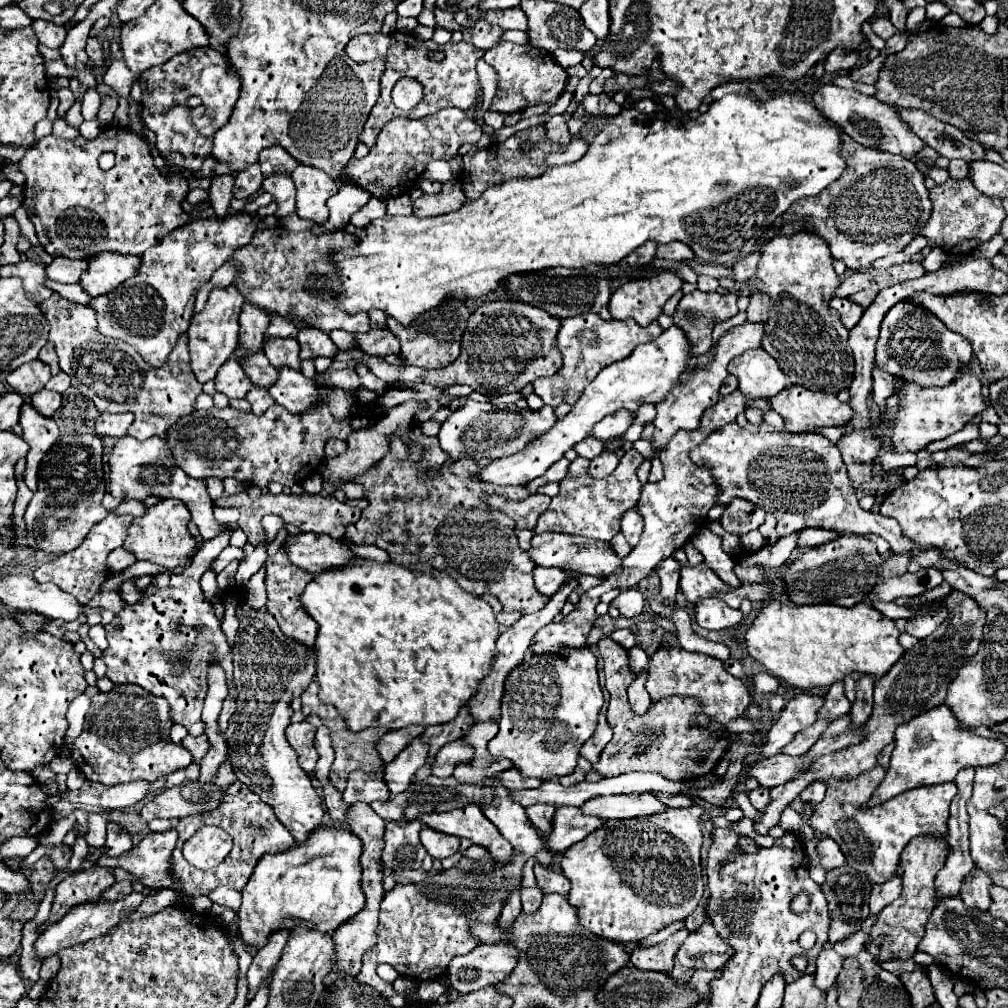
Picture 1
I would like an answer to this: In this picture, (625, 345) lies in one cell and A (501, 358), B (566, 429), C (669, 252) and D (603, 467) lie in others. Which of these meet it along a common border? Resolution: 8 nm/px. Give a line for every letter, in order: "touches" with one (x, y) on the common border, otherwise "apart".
A: touches (561, 356)
B: touches (615, 362)
C: apart
D: apart

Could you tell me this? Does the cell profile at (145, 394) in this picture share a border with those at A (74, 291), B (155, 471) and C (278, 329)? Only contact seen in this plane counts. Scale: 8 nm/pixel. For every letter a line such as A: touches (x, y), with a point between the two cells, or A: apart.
A: touches (67, 298)
B: touches (145, 439)
C: apart

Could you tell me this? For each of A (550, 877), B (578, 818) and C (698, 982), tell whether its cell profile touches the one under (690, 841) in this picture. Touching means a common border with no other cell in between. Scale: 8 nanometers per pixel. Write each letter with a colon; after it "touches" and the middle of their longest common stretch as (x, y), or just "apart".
A: touches (569, 880)
B: touches (584, 837)
C: apart

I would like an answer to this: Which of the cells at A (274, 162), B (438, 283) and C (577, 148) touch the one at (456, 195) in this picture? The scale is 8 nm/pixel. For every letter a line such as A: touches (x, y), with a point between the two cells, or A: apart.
A: apart
B: touches (442, 213)
C: touches (463, 189)

